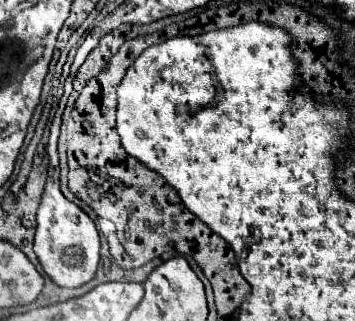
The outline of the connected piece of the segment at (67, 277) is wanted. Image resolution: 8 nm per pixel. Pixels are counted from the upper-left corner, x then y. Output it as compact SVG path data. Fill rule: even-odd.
M54 117L50 127L50 141L48 141L48 157L50 157L50 177L52 181L46 181L46 189L42 195L42 203L38 207L38 223L34 233L34 253L42 265L42 271L58 285L58 287L80 287L86 285L96 275L96 267L100 261L100 237L94 221L74 203L70 203L58 183L58 143L60 135L60 117Z

